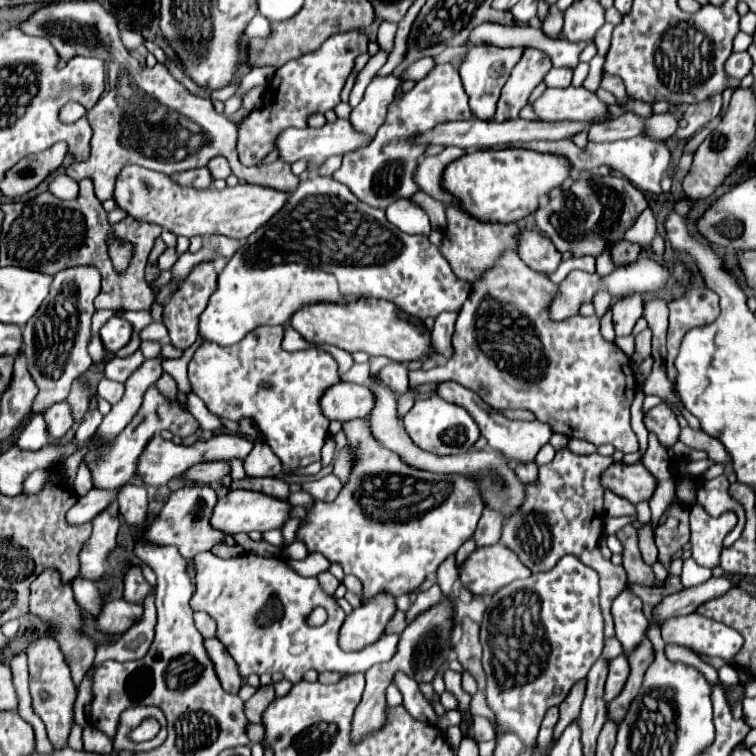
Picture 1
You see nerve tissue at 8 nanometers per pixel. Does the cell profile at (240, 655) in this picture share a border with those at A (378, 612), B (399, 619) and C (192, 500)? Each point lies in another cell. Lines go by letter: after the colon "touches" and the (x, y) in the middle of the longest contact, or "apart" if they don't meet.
A: touches (354, 650)
B: touches (392, 633)
C: touches (200, 552)

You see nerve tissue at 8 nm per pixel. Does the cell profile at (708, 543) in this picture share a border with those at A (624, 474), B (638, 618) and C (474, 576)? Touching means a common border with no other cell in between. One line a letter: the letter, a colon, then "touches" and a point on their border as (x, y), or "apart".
A: apart
B: apart
C: apart

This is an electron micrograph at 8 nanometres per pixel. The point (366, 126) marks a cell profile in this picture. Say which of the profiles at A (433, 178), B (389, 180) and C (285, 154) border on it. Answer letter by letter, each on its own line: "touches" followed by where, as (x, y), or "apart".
A: apart
B: touches (384, 119)
C: touches (358, 130)

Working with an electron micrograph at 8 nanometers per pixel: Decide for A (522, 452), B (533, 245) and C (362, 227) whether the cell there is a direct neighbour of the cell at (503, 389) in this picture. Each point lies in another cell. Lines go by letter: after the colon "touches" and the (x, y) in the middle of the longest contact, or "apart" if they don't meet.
A: touches (472, 391)
B: touches (528, 265)
C: touches (466, 298)

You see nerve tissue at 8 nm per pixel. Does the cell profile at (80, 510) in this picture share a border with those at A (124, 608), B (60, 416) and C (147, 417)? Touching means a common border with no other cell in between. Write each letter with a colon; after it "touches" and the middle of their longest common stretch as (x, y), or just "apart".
A: apart
B: apart
C: touches (106, 489)

